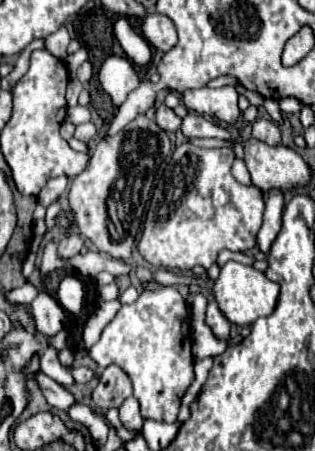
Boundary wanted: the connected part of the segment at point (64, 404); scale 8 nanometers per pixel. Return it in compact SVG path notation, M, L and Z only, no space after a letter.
M42 370L34 372L34 380L50 406L60 408L60 410L68 410L74 404L74 396L68 390L64 390L64 386L60 386L50 376L46 376Z

